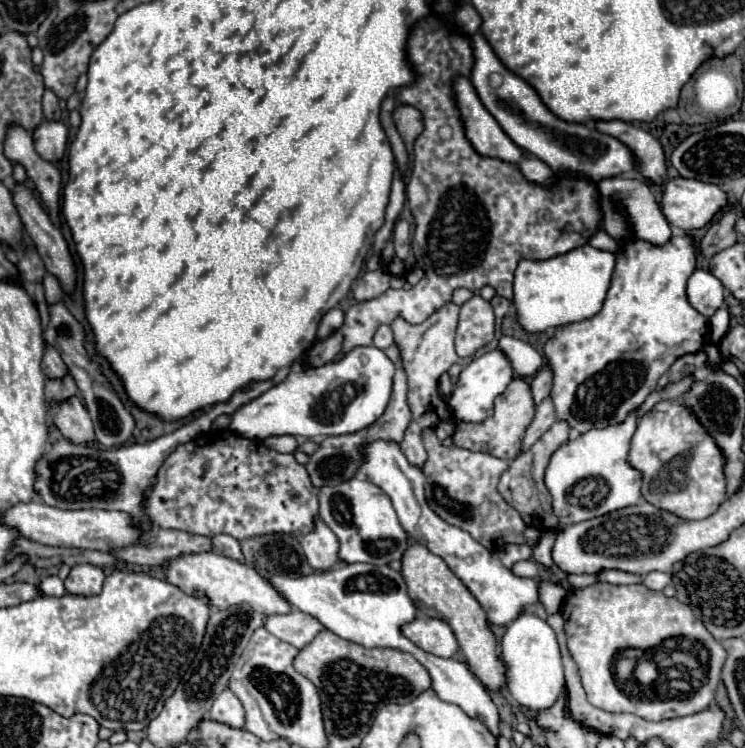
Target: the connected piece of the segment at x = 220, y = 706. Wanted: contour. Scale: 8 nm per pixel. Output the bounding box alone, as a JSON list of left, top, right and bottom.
[209,690,245,728]

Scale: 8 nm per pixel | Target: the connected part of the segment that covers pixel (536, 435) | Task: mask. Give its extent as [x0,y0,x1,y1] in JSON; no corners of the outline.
[521,398,557,450]

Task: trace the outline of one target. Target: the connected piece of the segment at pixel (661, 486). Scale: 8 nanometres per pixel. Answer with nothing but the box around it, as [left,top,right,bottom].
[629,400,725,520]

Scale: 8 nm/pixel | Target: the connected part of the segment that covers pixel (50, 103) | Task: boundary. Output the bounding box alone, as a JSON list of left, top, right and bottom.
[43,90,61,120]

